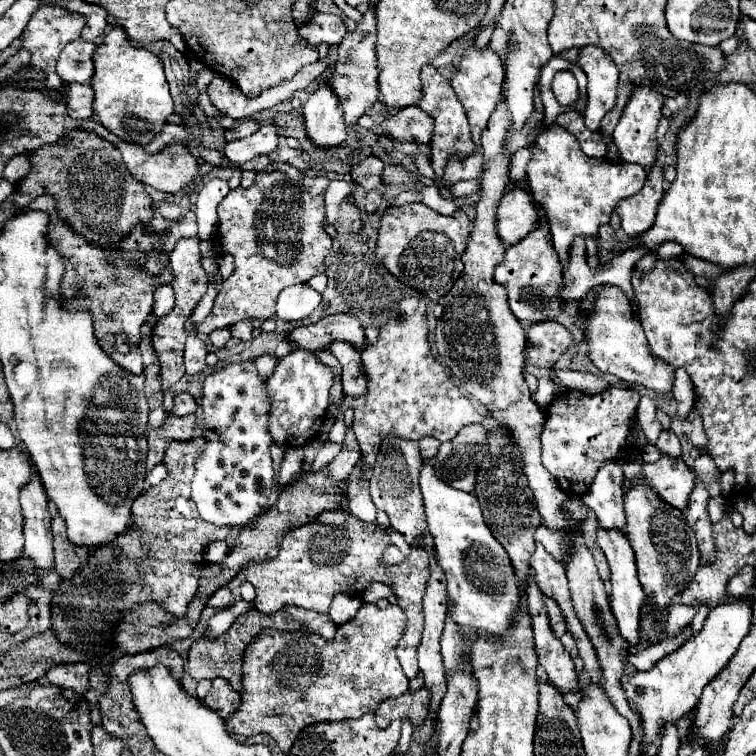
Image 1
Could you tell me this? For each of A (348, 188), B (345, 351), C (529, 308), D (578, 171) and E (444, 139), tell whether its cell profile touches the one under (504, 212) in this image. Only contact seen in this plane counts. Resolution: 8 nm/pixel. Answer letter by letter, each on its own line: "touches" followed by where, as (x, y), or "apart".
A: apart
B: apart
C: touches (527, 232)
D: touches (532, 197)
E: apart

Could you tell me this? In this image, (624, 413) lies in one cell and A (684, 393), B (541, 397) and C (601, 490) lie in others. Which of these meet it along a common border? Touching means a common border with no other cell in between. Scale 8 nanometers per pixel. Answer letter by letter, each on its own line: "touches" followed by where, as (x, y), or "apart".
A: apart
B: touches (550, 403)
C: touches (597, 472)

